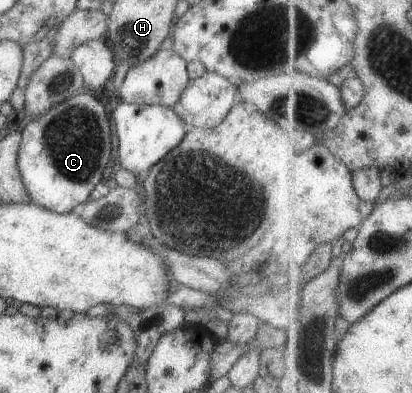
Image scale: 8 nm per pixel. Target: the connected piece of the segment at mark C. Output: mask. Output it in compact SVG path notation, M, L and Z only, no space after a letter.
M87 90L28 122L20 134L18 168L32 203L57 213L69 213L91 198L112 154L110 122L104 104Z

